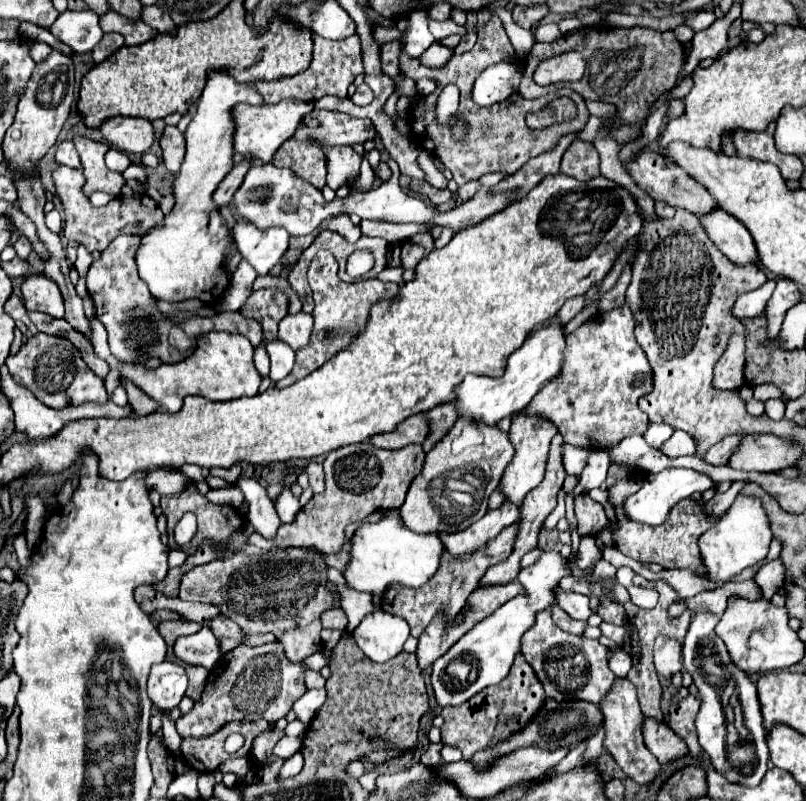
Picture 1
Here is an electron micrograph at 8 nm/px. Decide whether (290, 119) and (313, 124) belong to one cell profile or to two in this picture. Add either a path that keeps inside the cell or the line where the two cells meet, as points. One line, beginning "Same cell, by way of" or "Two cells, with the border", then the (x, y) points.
Two cells, with the border (281, 145), (293, 137), (299, 124), (301, 124), (301, 120), (306, 115), (309, 115), (309, 112), (312, 112), (314, 108)

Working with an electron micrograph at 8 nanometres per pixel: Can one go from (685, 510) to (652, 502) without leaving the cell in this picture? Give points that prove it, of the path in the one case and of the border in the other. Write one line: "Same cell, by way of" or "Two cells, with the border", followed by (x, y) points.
Two cells, with the border (621, 507), (624, 513), (628, 515), (630, 521), (649, 526), (658, 526), (665, 522), (669, 512), (681, 500), (691, 497)

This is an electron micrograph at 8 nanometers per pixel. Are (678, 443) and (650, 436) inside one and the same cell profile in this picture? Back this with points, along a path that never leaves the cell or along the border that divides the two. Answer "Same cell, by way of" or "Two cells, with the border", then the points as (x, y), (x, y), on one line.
Two cells, with the border (658, 450), (665, 443), (665, 440), (668, 440), (673, 435), (674, 429)

